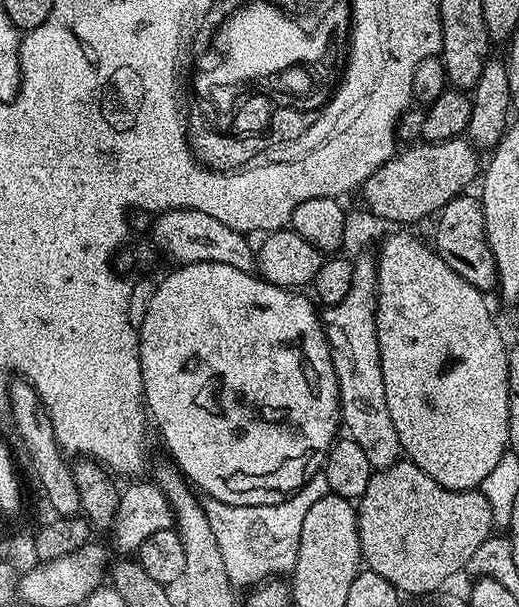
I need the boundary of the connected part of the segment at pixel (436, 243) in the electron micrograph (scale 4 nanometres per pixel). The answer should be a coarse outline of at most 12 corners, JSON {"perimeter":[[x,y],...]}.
{"perimeter":[[452,198],[437,213],[432,247],[486,294],[498,271],[481,199]]}

